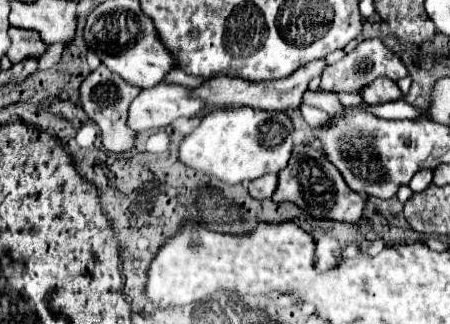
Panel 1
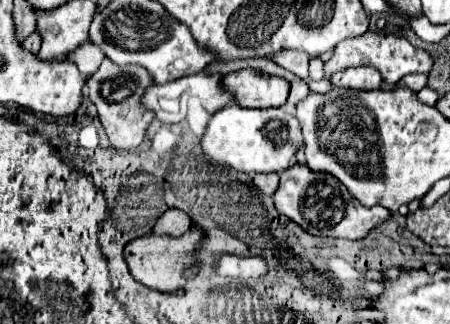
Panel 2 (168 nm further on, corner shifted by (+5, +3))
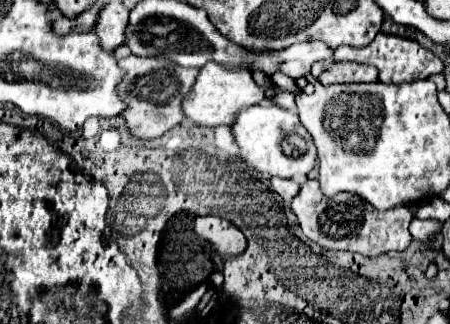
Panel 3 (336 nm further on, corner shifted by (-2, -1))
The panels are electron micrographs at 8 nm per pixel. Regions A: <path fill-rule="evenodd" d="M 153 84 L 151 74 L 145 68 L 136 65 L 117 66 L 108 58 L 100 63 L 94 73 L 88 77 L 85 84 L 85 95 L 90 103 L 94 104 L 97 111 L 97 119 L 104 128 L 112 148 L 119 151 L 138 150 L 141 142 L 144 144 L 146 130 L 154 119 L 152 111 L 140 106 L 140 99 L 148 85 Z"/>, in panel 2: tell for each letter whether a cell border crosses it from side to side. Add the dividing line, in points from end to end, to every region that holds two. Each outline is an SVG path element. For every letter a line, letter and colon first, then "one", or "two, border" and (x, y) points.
A: one

